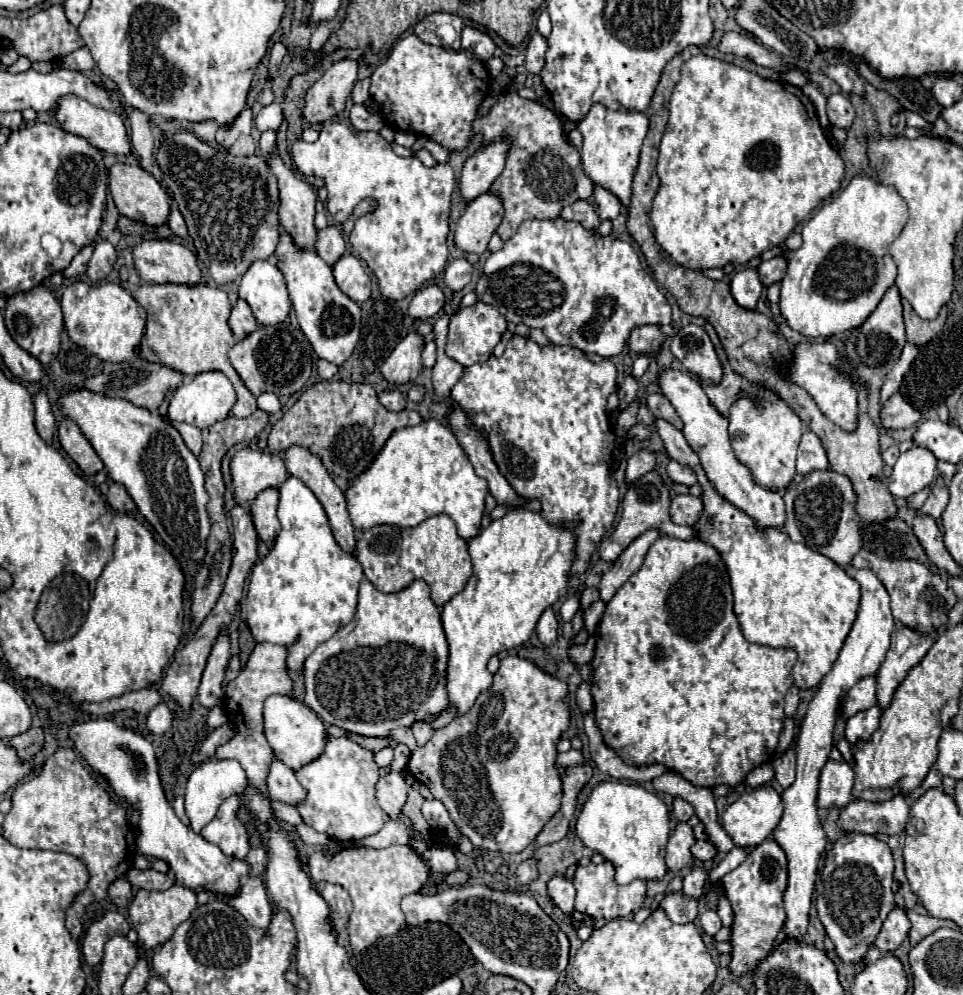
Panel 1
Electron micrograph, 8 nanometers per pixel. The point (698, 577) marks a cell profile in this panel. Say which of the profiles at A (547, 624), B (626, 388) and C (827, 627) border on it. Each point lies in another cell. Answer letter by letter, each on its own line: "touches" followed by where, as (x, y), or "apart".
A: apart
B: apart
C: touches (737, 618)

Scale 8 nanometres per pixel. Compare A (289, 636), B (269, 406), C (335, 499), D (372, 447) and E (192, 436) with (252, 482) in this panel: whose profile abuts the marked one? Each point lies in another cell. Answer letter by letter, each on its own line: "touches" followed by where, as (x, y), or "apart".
A: touches (283, 482)
B: apart
C: touches (285, 464)
D: touches (274, 452)
E: apart

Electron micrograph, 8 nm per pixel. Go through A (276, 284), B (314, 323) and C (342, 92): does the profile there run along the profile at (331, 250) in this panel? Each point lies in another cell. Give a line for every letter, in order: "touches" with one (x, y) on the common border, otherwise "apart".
A: apart
B: touches (322, 259)
C: apart

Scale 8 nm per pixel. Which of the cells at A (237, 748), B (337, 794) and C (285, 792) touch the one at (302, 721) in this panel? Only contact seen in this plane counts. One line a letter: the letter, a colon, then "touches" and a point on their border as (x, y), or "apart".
A: touches (262, 720)
B: touches (314, 757)
C: touches (285, 763)

